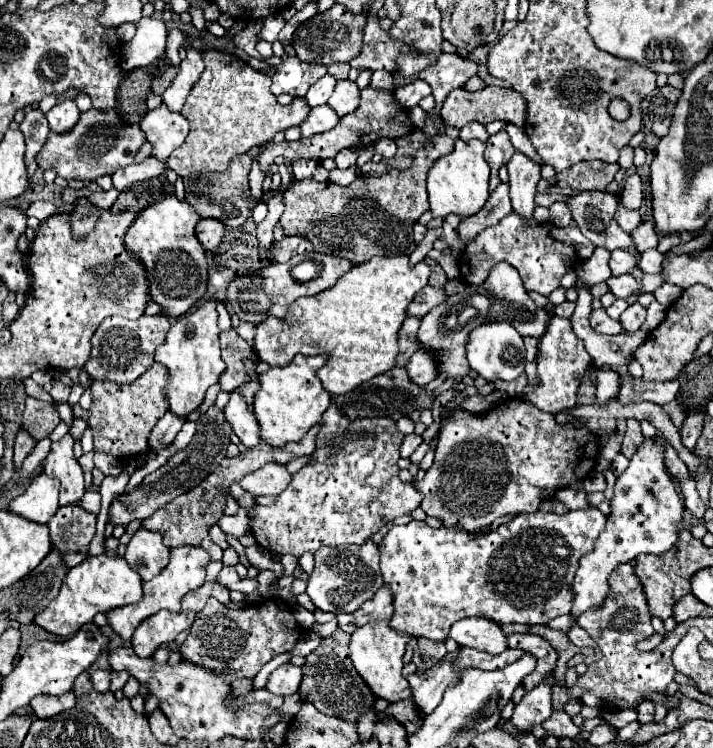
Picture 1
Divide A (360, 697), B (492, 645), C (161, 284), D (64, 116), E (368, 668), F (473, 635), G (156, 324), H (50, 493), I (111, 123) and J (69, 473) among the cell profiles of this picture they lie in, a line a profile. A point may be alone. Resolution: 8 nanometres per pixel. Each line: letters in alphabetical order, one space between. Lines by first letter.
A
B F
C
D
E
G
H
I
J

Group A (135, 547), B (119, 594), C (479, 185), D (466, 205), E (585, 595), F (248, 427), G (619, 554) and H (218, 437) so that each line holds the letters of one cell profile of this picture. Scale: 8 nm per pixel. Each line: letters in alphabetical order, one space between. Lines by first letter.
A
B
C D
E G
F
H

